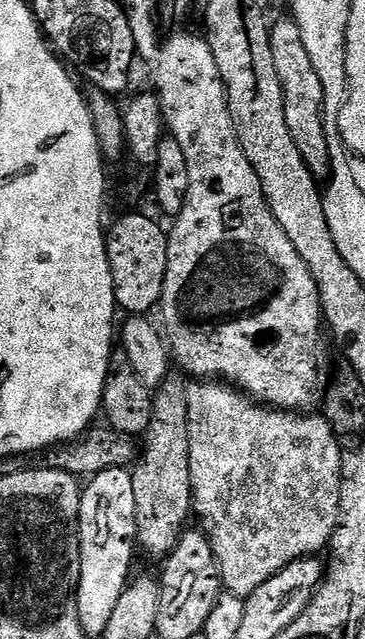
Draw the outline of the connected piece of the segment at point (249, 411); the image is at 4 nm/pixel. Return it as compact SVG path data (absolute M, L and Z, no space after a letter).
M203 380L190 387L189 398L189 448L191 452L191 501L193 514L200 518L201 529L211 541L215 559L219 565L219 577L223 579L223 590L247 599L269 576L277 576L281 568L293 564L299 558L310 558L328 549L331 537L339 523L341 512L341 484L343 480L344 447L339 447L340 435L326 417L319 412L296 412L281 410L274 406L260 404L255 398L248 396L243 390L223 380Z

